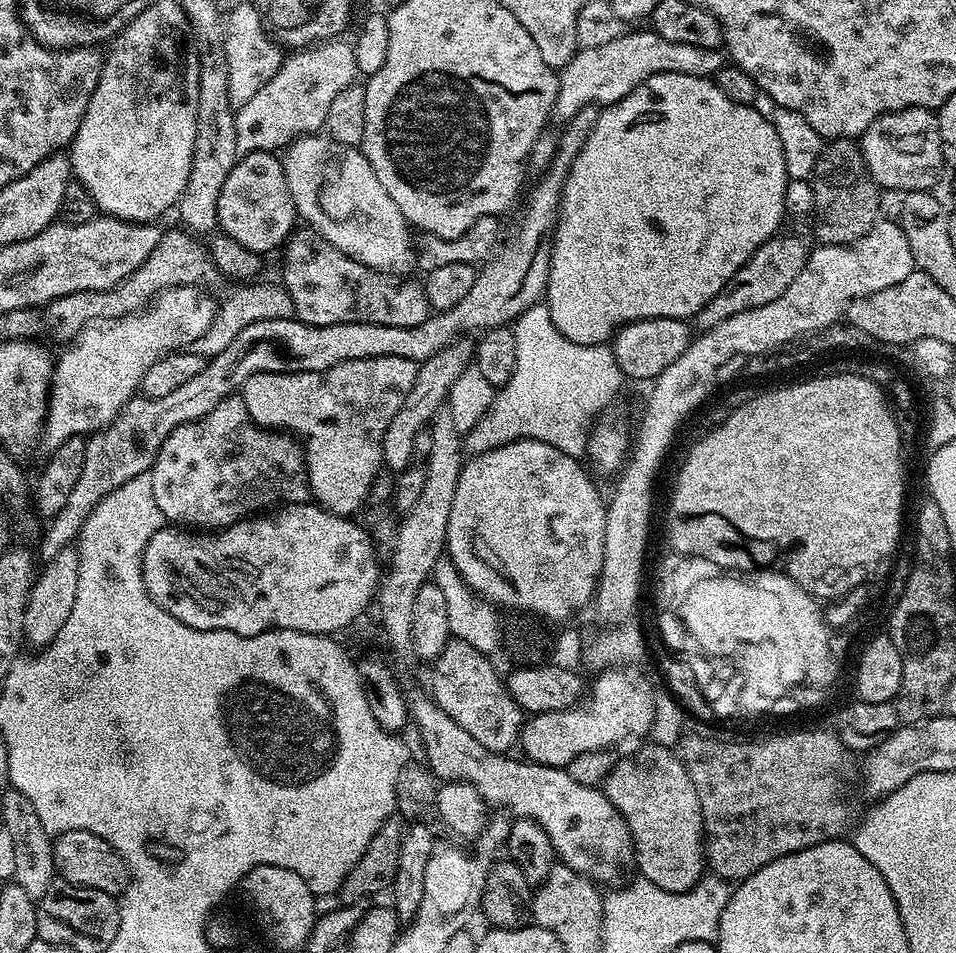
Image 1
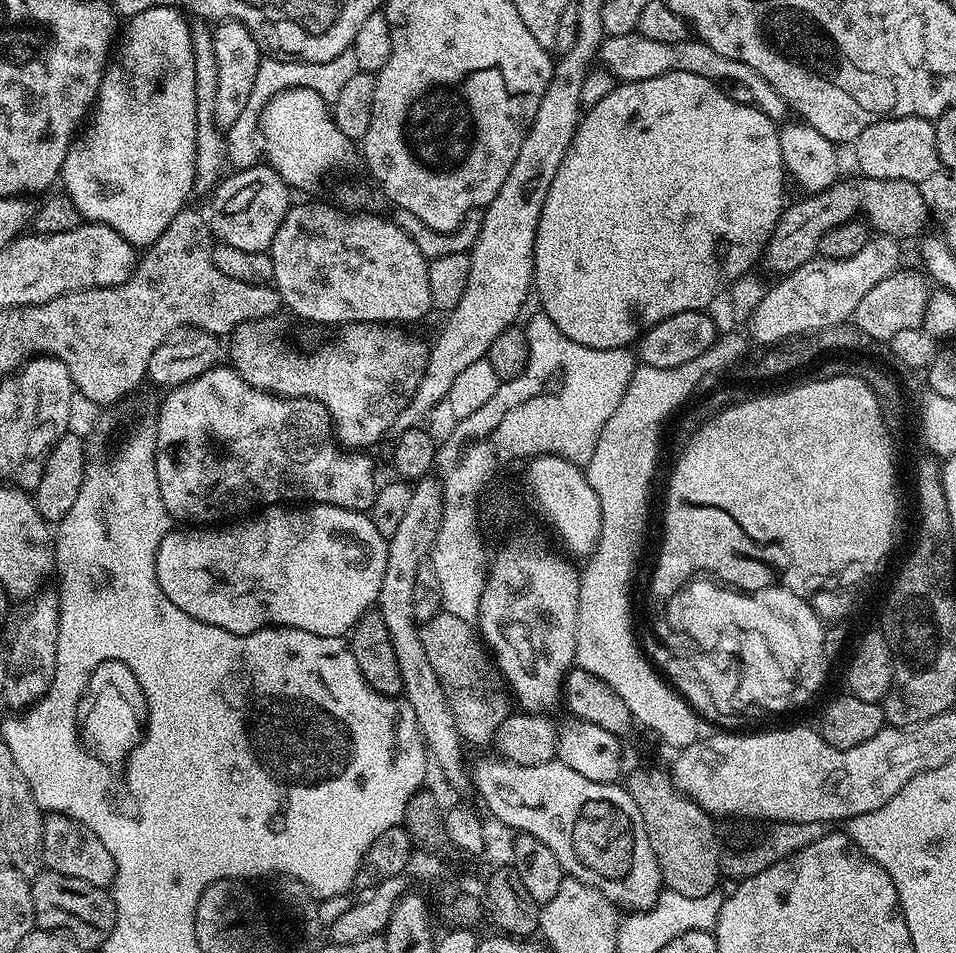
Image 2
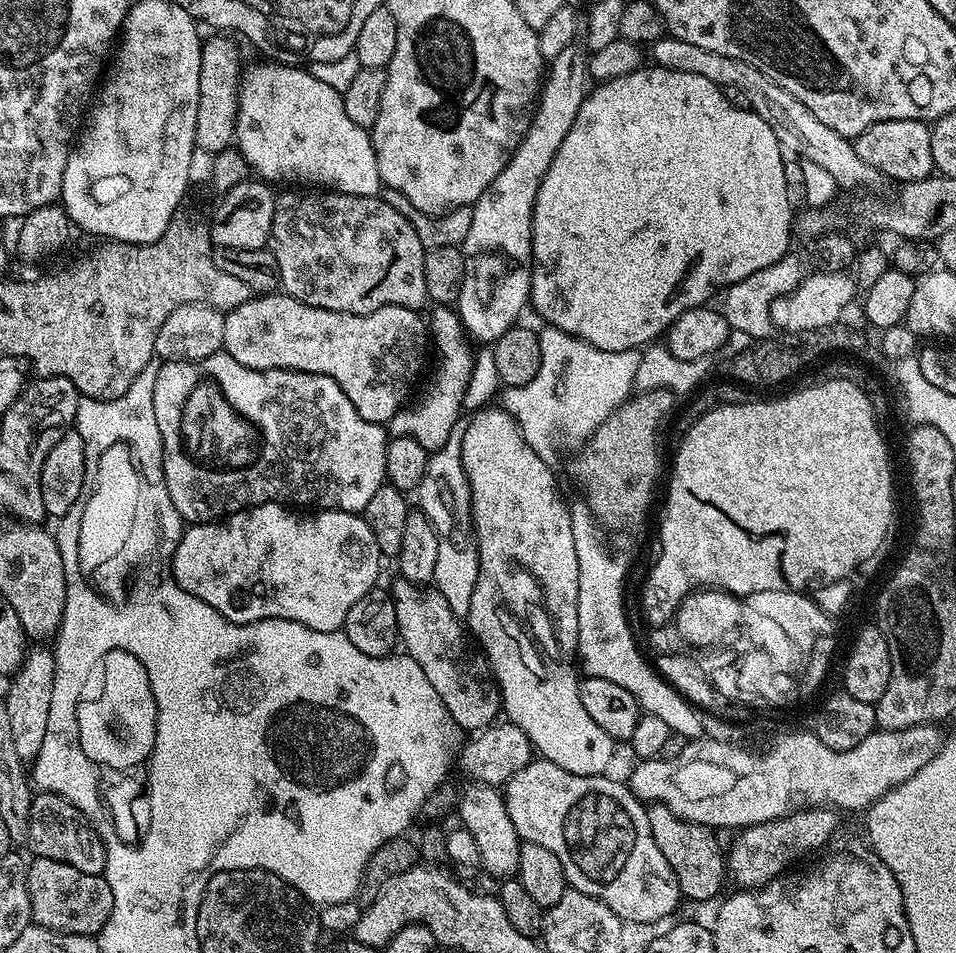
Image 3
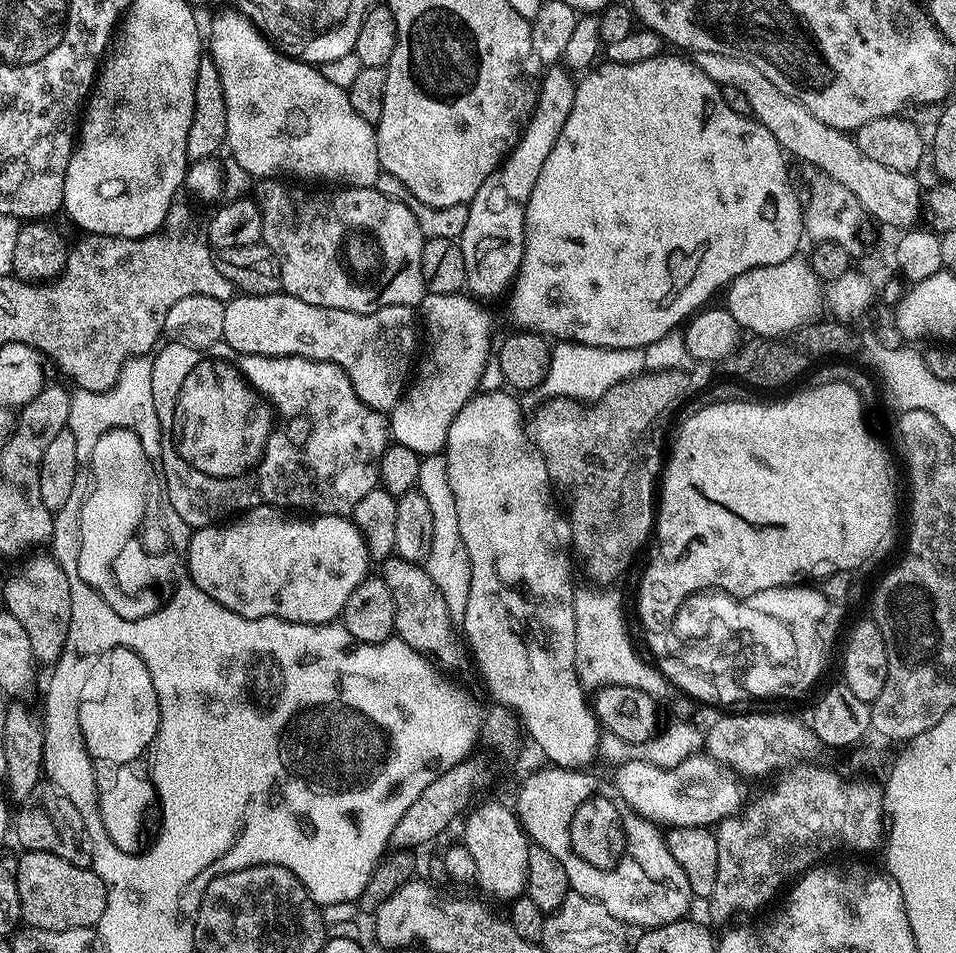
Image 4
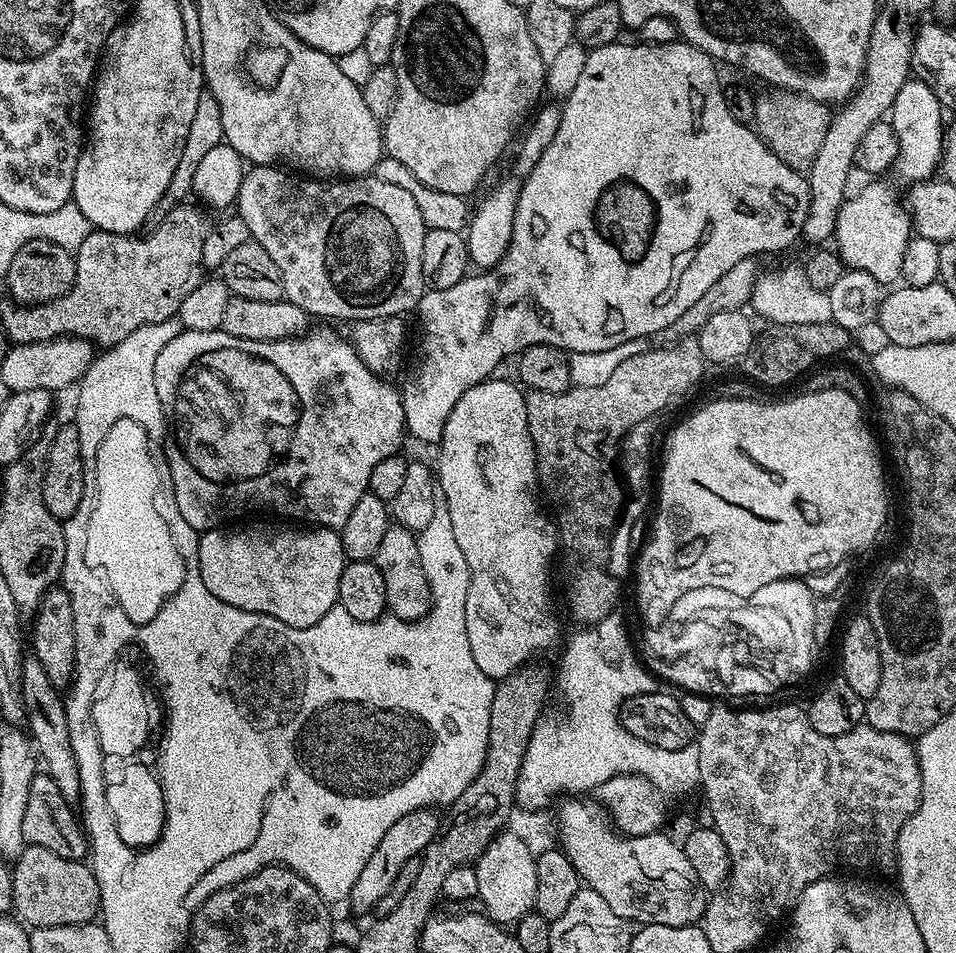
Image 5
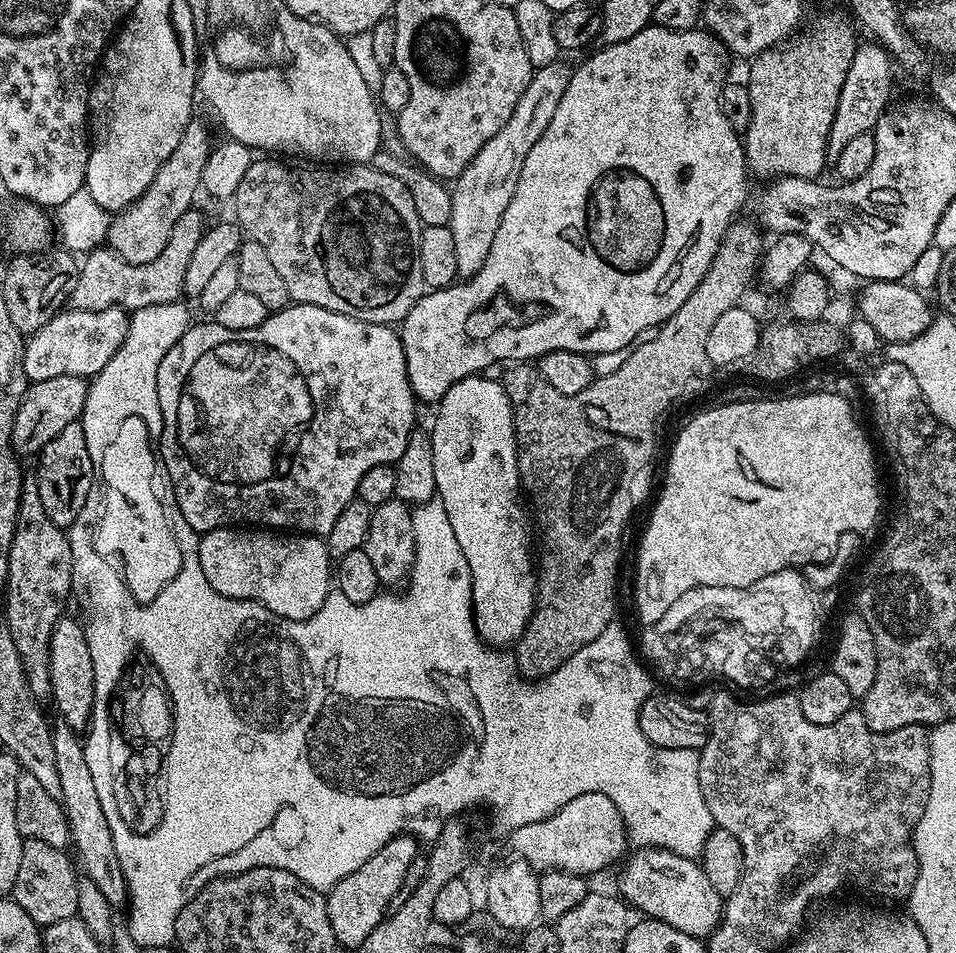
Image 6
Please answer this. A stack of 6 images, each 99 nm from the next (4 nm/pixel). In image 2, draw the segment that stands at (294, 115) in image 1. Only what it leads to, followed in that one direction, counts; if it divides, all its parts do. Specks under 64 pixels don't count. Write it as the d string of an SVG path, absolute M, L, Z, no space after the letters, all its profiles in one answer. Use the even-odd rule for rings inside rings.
M352 51L338 54L338 58L330 58L330 62L302 62L301 60L285 60L271 54L265 55L258 66L258 74L254 78L254 86L250 90L250 99L242 115L226 130L228 138L228 162L233 169L253 168L261 163L264 153L263 134L258 127L260 113L268 104L268 100L288 88L309 88L321 95L327 102L336 99L338 90L346 86L346 81L354 78L360 72L358 58L354 58Z

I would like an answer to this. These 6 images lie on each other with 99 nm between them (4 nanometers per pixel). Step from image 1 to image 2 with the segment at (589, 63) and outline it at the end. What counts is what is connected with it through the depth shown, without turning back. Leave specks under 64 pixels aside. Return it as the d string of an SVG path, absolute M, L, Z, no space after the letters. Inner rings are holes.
M636 32L622 34L621 36L608 36L600 45L598 60L607 68L617 81L645 80L661 76L667 72L685 72L686 74L698 74L698 78L723 82L733 80L743 82L750 90L754 90L754 105L763 110L771 120L783 121L784 115L789 115L790 109L785 100L766 82L766 78L759 76L750 66L738 62L734 58L726 58L718 54L718 50L710 50L701 40L689 38L682 42L653 42L651 38L639 35Z

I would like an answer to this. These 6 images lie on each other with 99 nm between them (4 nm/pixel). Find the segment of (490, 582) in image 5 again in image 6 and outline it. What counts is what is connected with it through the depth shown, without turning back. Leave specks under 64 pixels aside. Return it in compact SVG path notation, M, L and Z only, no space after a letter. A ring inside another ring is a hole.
M477 374L451 381L434 411L436 421L430 427L430 435L434 450L436 496L446 510L446 518L450 518L454 538L458 538L458 546L462 546L462 554L466 554L466 562L470 566L472 619L485 645L515 645L524 635L536 609L537 573L534 571L534 536L530 531L530 516L522 503L512 403L501 381Z

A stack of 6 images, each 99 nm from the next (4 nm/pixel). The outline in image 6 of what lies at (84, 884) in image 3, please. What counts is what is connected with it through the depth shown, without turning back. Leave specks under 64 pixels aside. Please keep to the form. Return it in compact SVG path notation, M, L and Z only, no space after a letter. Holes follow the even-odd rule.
M24 841L22 863L18 866L18 878L10 896L18 902L18 906L22 906L22 910L26 910L26 914L30 914L30 918L34 918L36 924L47 926L76 916L80 880L77 865L67 855L69 853L65 849L46 846L46 842Z

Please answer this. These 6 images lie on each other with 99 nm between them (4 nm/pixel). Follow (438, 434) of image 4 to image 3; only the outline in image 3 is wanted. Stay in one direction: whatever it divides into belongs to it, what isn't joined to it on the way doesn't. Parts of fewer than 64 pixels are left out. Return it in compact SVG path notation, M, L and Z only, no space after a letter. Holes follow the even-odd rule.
M436 306L431 310L432 317L427 317L426 324L430 329L431 347L436 347L436 369L433 370L424 393L416 401L413 399L401 408L390 422L392 436L414 438L414 442L419 442L430 454L439 450L450 438L450 434L457 431L456 415L462 412L463 396L470 380L474 357L474 348L471 348L473 345L455 311L448 306Z

